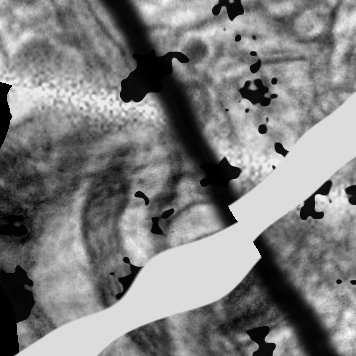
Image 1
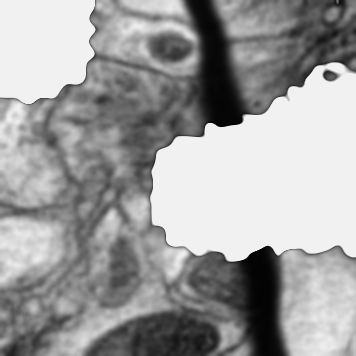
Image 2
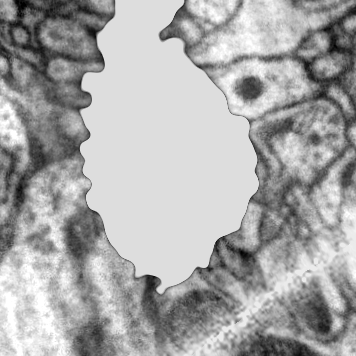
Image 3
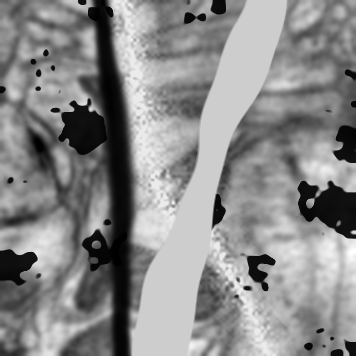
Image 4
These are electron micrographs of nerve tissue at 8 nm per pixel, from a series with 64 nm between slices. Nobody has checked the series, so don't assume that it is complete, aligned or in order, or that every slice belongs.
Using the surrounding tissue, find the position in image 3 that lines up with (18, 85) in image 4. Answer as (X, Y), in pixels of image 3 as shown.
(346, 121)

